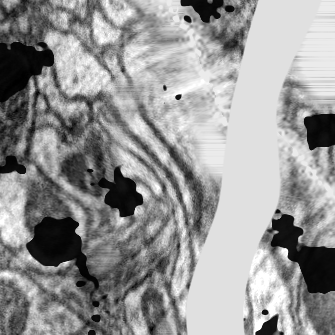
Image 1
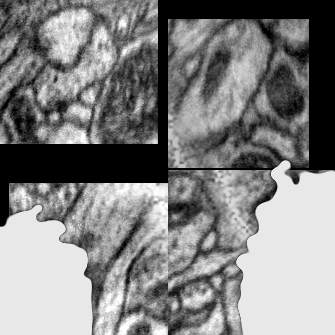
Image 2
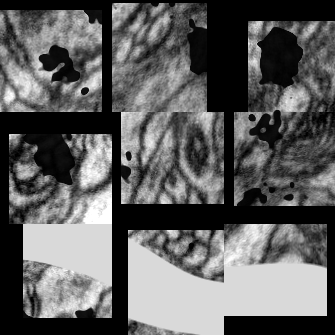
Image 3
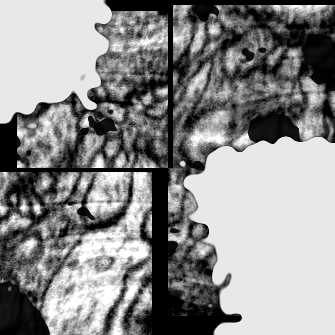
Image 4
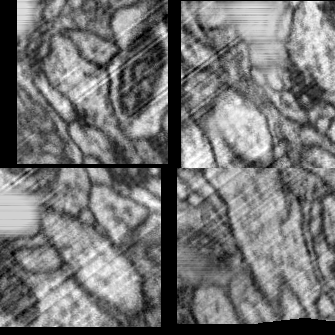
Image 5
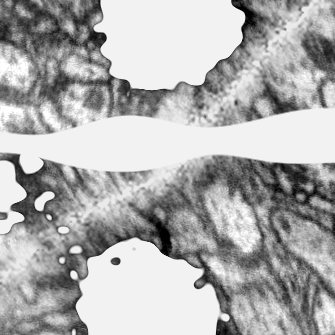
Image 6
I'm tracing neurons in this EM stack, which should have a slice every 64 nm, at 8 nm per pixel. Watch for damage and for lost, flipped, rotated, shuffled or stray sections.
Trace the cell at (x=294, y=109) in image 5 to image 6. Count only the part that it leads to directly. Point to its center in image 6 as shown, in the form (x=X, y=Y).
(x=263, y=172)

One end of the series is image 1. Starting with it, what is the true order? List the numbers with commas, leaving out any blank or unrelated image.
1, 2, 3, 4, 5, 6

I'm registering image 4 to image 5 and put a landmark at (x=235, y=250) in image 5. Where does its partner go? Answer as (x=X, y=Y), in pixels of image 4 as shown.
(x=122, y=319)

